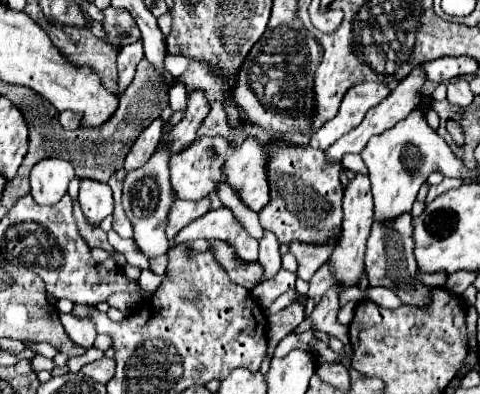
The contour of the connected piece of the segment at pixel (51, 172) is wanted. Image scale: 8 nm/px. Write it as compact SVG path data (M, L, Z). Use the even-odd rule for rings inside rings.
M43 159L31 169L29 193L39 205L55 205L67 193L73 177L75 171L71 171L71 163L63 159Z

